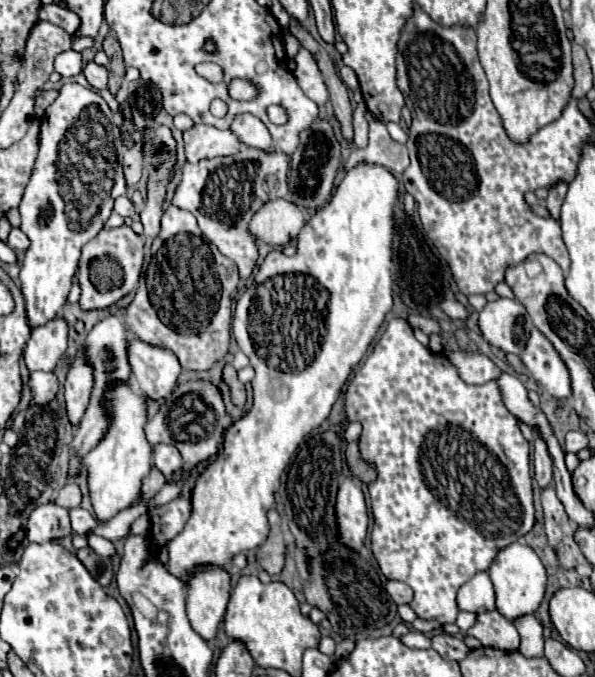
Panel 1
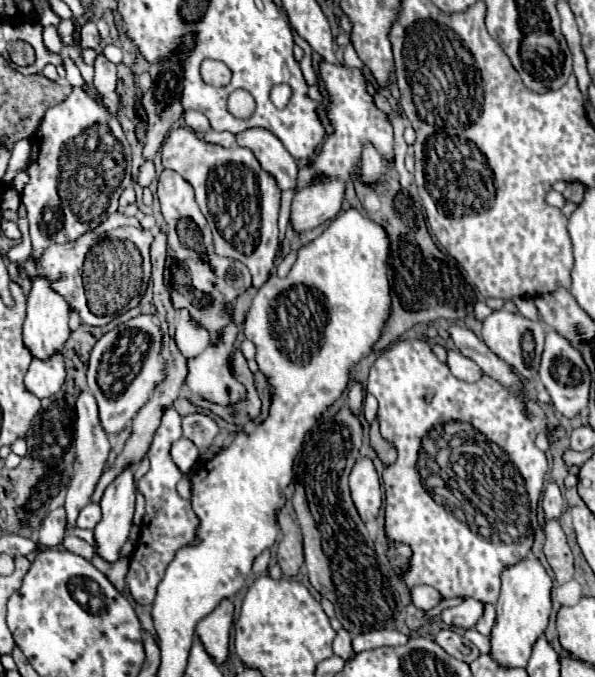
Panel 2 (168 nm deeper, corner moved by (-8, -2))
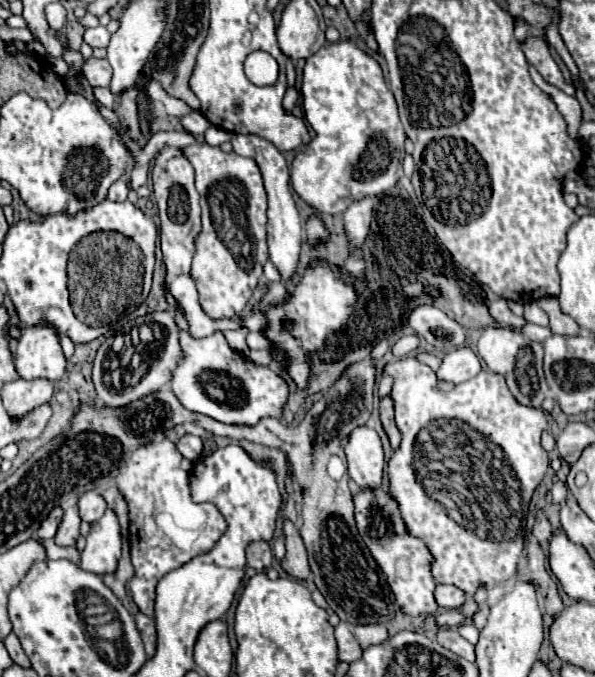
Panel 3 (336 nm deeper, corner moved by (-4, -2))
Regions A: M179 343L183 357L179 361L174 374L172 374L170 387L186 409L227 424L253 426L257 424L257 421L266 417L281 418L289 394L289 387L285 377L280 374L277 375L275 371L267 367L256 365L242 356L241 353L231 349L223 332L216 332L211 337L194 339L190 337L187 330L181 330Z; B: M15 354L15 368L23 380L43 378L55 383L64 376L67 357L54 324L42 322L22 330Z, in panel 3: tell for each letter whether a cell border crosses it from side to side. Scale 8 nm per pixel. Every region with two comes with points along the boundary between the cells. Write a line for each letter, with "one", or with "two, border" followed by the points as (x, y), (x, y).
A: one
B: one

